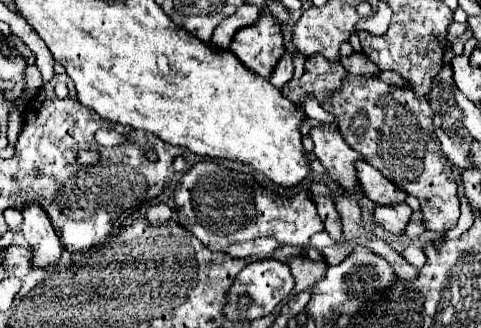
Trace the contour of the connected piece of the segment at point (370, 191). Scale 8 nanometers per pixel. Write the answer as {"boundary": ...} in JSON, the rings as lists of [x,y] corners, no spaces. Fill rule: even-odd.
{"boundary":[[[358,162],[358,178],[362,184],[364,194],[374,202],[374,204],[386,204],[386,206],[394,206],[406,200],[406,192],[400,190],[398,186],[394,186],[390,180],[386,180],[376,168],[372,168],[366,162]]]}

